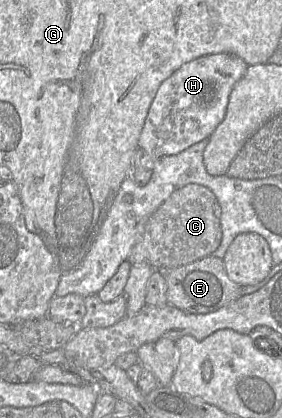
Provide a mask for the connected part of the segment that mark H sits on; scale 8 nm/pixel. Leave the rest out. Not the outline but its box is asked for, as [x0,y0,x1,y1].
[138,53,247,159]

